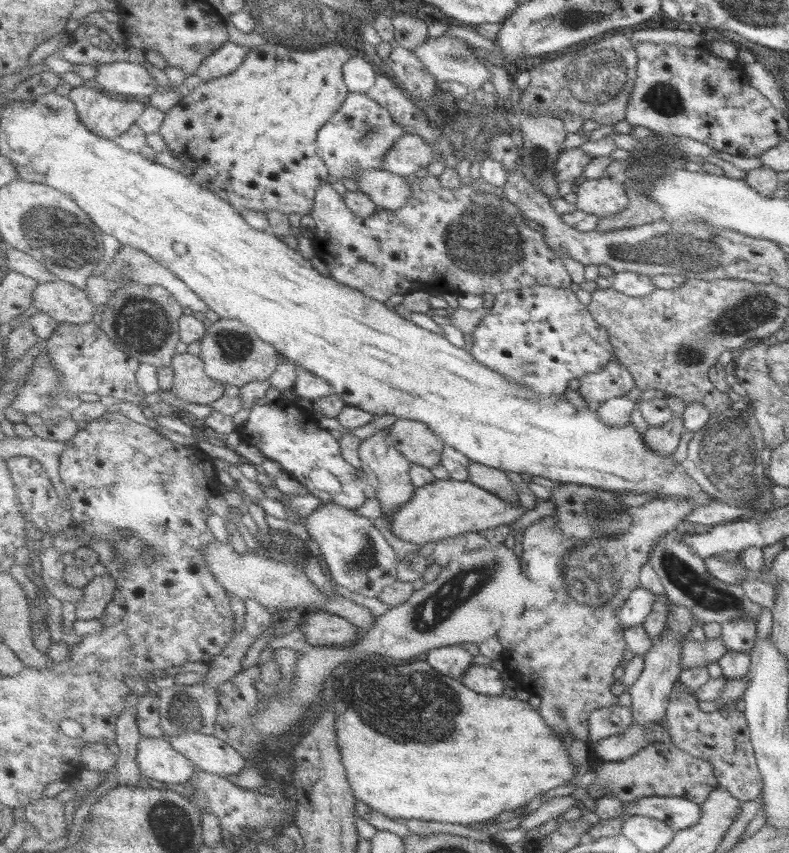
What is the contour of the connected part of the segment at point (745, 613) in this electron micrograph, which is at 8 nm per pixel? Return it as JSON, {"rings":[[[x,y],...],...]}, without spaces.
{"rings":[[[672,531],[661,538],[652,553],[650,563],[658,571],[666,587],[666,599],[690,608],[697,621],[704,625],[713,622],[726,624],[736,620],[748,620],[757,624],[758,616],[764,608],[750,601],[740,584],[722,583],[710,576],[703,558],[686,542],[686,537],[687,533]]]}

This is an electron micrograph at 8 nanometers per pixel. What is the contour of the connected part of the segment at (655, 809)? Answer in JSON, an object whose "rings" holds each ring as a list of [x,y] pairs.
{"rings":[[[675,796],[646,797],[631,803],[625,802],[625,810],[632,815],[658,818],[675,827],[677,831],[697,823],[702,814],[701,805]]]}

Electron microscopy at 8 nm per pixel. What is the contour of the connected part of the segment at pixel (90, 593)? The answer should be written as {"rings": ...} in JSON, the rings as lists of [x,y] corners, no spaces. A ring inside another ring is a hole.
{"rings":[[[112,575],[96,576],[84,589],[84,601],[78,605],[77,618],[80,620],[104,619],[104,612],[118,590],[117,578]]]}

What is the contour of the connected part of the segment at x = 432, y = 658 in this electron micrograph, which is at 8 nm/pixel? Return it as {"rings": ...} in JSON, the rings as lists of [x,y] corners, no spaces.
{"rings":[[[459,645],[444,646],[428,653],[427,662],[443,674],[461,679],[474,666],[476,658]]]}

